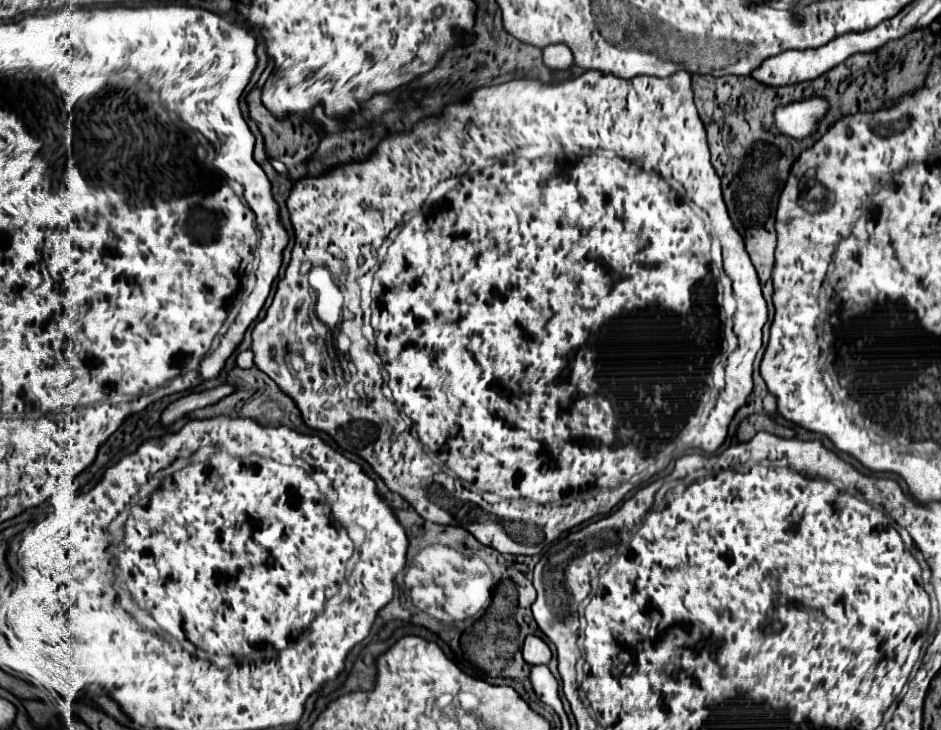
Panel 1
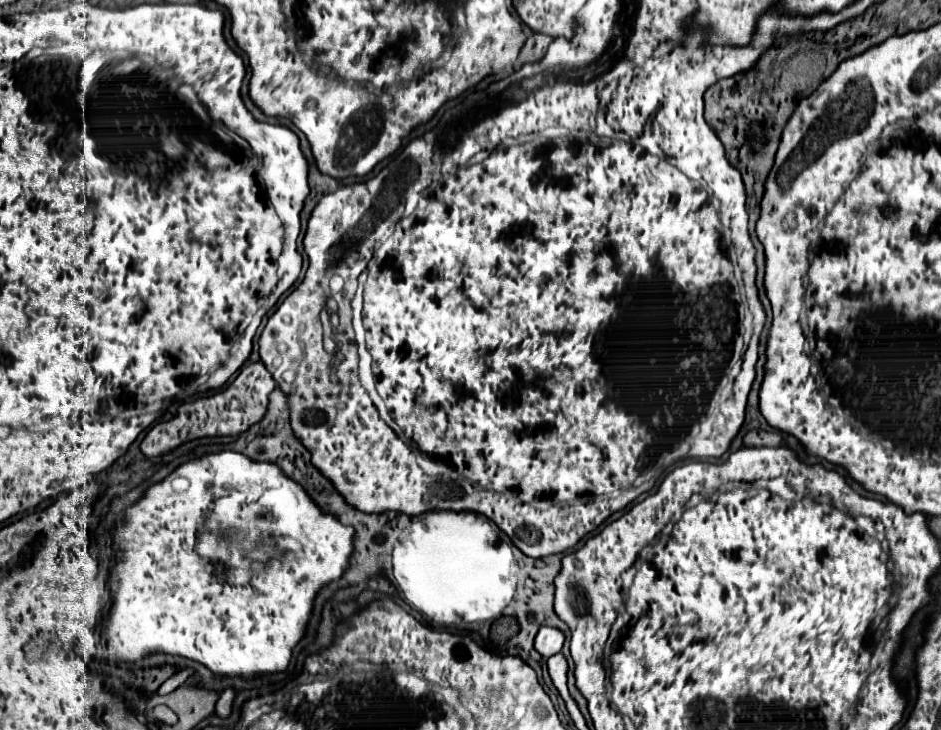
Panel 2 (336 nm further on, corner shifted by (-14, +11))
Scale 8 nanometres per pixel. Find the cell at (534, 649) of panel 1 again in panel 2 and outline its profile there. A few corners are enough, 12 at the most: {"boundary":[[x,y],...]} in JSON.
{"boundary":[[541,627],[535,649],[545,659],[561,651],[563,633]]}

